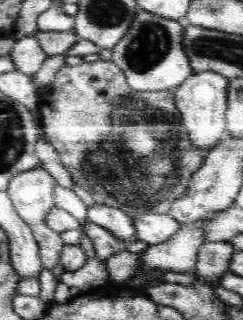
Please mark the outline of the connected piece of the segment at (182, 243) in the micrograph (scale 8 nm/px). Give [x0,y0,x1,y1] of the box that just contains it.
[141,219,208,275]

